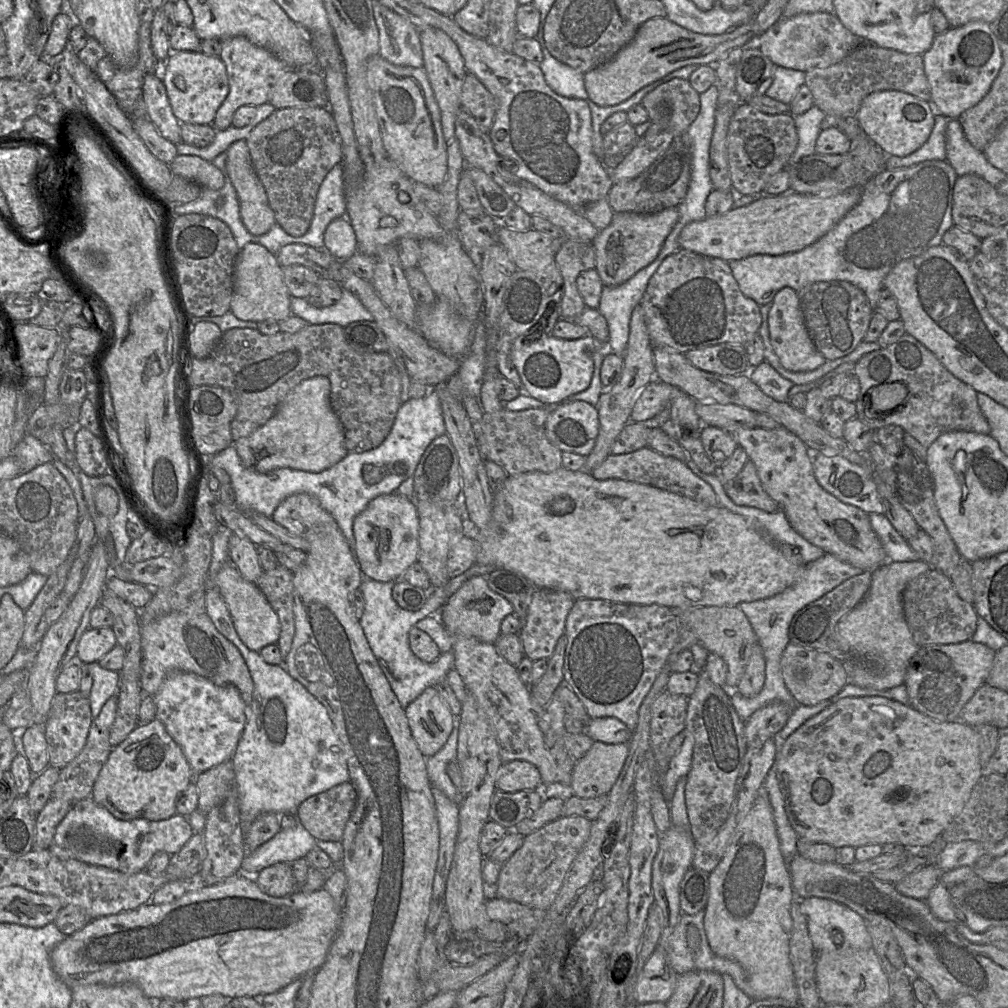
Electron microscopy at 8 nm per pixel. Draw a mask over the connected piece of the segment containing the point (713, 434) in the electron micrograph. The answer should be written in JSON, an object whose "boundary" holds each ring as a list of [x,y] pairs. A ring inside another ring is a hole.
{"boundary":[[[702,426],[699,436],[706,455],[719,471],[738,446],[731,433],[714,426]]]}

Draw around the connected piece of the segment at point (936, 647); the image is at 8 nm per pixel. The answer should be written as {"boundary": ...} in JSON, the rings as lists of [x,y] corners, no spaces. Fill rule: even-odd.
{"boundary":[[[972,640],[920,646],[911,658],[905,674],[904,685],[910,706],[940,722],[959,720],[964,705],[986,683],[995,653],[988,646]]]}

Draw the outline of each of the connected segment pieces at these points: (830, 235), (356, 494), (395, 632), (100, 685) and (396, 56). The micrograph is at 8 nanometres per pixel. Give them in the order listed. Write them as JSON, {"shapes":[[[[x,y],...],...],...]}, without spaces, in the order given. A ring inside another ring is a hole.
{"shapes":[[[[957,119],[948,120],[946,126],[946,160],[924,161],[910,167],[884,170],[863,188],[859,202],[822,238],[806,248],[784,255],[757,254],[740,260],[728,261],[732,275],[741,292],[759,306],[771,304],[777,292],[790,287],[796,292],[816,282],[846,281],[867,296],[872,309],[877,309],[883,282],[899,262],[919,256],[927,249],[942,244],[944,233],[953,226],[952,193],[958,176],[973,174],[996,187],[1007,175],[993,167],[983,151],[975,149],[966,139]]],[[[431,389],[422,398],[409,398],[399,407],[390,433],[378,447],[365,452],[348,453],[332,467],[316,472],[320,473],[319,475],[276,470],[274,479],[280,480],[275,482],[275,485],[278,486],[273,510],[290,495],[306,493],[313,496],[334,517],[355,554],[354,518],[374,498],[395,493],[403,481],[414,475],[420,458],[428,445],[445,433],[446,427],[436,389]]],[[[473,564],[463,574],[449,579],[445,585],[432,588],[429,591],[427,602],[418,611],[403,609],[394,600],[392,589],[395,581],[380,582],[370,578],[363,580],[359,589],[364,596],[365,607],[359,621],[368,643],[402,708],[406,709],[426,688],[436,686],[440,681],[446,679],[449,671],[454,668],[454,654],[452,650],[442,652],[431,663],[420,660],[410,648],[409,632],[411,628],[420,620],[428,616],[437,615],[447,599],[468,579],[474,576],[486,577],[496,569],[498,568],[492,565]]],[[[99,662],[88,664],[93,678],[89,702],[92,718],[95,719],[106,701],[117,696],[119,687],[119,673],[102,668]]],[[[373,1],[379,33],[379,54],[398,66],[423,67],[419,28],[386,6]]]]}

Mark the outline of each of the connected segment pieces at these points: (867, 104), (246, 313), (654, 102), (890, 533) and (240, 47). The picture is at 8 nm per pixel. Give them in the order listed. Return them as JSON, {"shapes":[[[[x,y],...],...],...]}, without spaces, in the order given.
{"shapes":[[[[897,90],[873,92],[861,102],[856,120],[865,134],[888,156],[905,157],[928,140],[937,113],[932,103]]],[[[255,242],[247,243],[234,260],[233,294],[230,311],[240,320],[261,322],[282,321],[292,315],[291,295],[283,279],[281,265],[276,255]]],[[[675,78],[649,92],[640,104],[647,111],[651,123],[659,125],[662,131],[671,131],[676,138],[680,138],[700,111],[700,95],[691,87],[688,80]]],[[[868,514],[872,529],[885,551],[887,561],[903,562],[918,560],[916,553],[884,514]]],[[[243,36],[221,39],[220,44],[220,58],[226,66],[229,92],[212,122],[216,131],[225,130],[232,125],[233,115],[240,106],[259,106],[269,102],[273,87],[284,74],[292,69],[269,50],[251,43]]]]}

